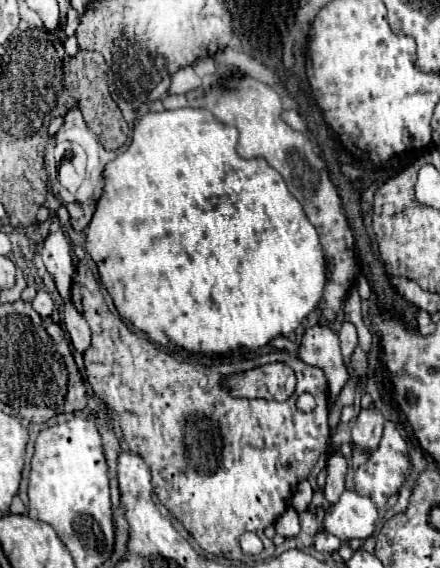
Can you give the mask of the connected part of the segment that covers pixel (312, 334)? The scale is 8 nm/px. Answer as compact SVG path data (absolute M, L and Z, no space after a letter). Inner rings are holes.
M319 325L305 329L301 347L299 347L299 359L307 365L313 365L325 371L325 379L329 385L327 405L331 409L331 403L335 403L339 391L345 387L349 379L337 333L331 327L319 327Z

